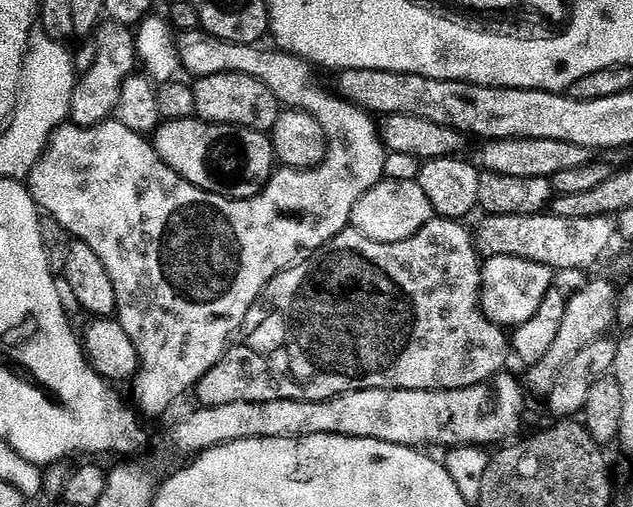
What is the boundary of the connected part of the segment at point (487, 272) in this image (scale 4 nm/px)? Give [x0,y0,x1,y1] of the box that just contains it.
[482,256,555,328]

